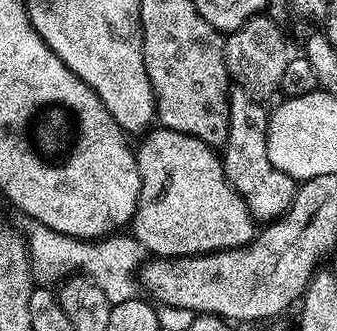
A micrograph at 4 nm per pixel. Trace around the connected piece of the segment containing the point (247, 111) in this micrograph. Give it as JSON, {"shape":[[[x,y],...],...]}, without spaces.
{"shape":[[[239,87],[231,90],[230,131],[228,142],[222,146],[222,160],[228,181],[242,195],[246,207],[253,218],[260,223],[271,223],[292,206],[296,198],[298,182],[290,175],[278,171],[274,163],[270,163],[270,155],[266,151],[266,135],[268,134],[267,108],[263,109],[257,98],[250,96],[246,90]]]}

